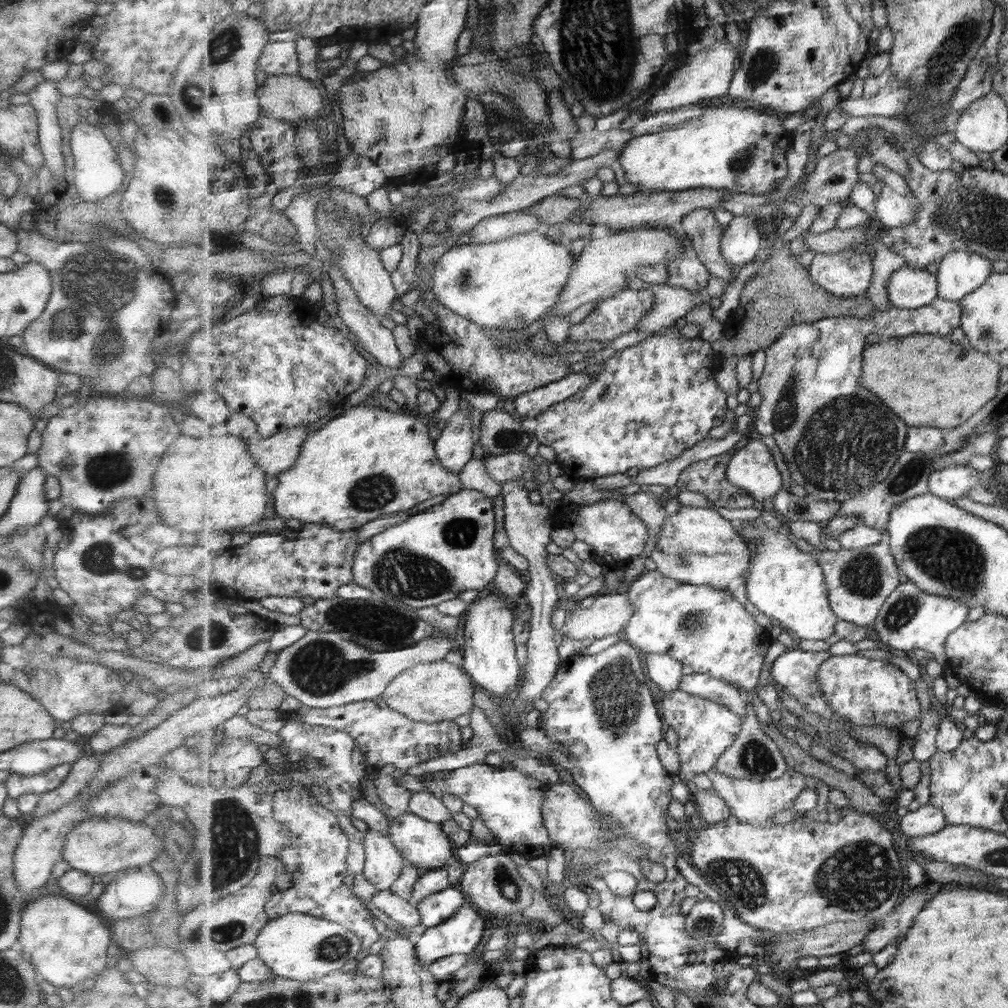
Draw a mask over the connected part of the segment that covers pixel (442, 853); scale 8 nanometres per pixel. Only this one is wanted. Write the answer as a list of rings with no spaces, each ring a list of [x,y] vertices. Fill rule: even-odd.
[[[411,812],[392,817],[388,834],[406,860],[423,871],[445,867],[456,850],[440,824]]]

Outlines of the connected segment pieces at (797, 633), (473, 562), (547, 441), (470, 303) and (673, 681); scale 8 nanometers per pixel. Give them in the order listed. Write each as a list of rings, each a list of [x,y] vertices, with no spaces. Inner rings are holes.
[[[756,522],[737,524],[743,539],[754,551],[752,566],[747,576],[747,600],[771,620],[785,626],[797,640],[827,640],[835,632],[838,615],[831,608],[830,590],[819,561],[808,552],[802,552],[793,541],[789,527],[778,532]]]
[[[462,489],[458,494],[426,505],[403,524],[387,528],[359,545],[354,554],[354,584],[369,589],[374,596],[387,602],[403,602],[415,610],[454,600],[467,590],[483,592],[493,587],[500,565],[495,546],[496,522],[493,499],[479,490]]]
[[[668,327],[657,332],[630,347],[625,347],[622,351],[616,352],[612,357],[602,362],[602,369],[594,376],[591,385],[574,394],[571,398],[553,405],[545,413],[536,417],[537,427],[533,434],[541,445],[551,447],[556,453],[555,462],[564,471],[564,474],[571,477],[575,482],[580,480],[596,480],[603,476],[613,476],[615,474],[625,474],[627,470],[636,468],[638,470],[651,470],[655,466],[661,466],[665,462],[674,461],[691,448],[698,445],[698,442],[705,440],[709,432],[715,426],[721,426],[727,416],[727,395],[717,384],[717,374],[723,368],[723,354],[718,353],[712,346],[712,342],[701,338],[687,338],[681,334],[681,329]]]
[[[543,230],[503,241],[453,246],[434,266],[432,298],[479,326],[525,328],[558,303],[577,259],[573,259],[569,244],[546,239]]]
[[[647,654],[646,673],[663,693],[677,690],[683,680],[683,663],[668,654]]]

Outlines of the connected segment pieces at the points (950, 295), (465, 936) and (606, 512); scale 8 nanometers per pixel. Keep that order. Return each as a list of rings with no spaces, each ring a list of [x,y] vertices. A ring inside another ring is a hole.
[[[957,250],[939,263],[938,298],[961,302],[987,282],[993,273],[993,261],[981,254]]]
[[[465,904],[443,925],[427,929],[422,934],[415,948],[419,962],[429,966],[455,954],[473,956],[483,940],[486,927],[486,916],[472,904]]]
[[[607,500],[579,506],[577,510],[565,512],[563,520],[565,520],[563,527],[570,529],[576,540],[588,544],[595,558],[607,571],[610,571],[615,562],[621,562],[621,560],[627,562],[633,556],[643,554],[649,542],[649,527],[630,510],[625,501]]]

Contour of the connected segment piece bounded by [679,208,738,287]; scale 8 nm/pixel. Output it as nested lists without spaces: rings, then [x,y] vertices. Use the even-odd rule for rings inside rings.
[[[700,208],[690,212],[683,218],[679,228],[694,242],[698,258],[703,261],[712,276],[721,278],[726,287],[733,282],[738,268],[723,258],[721,245],[726,227],[717,222],[713,212],[713,208]]]

